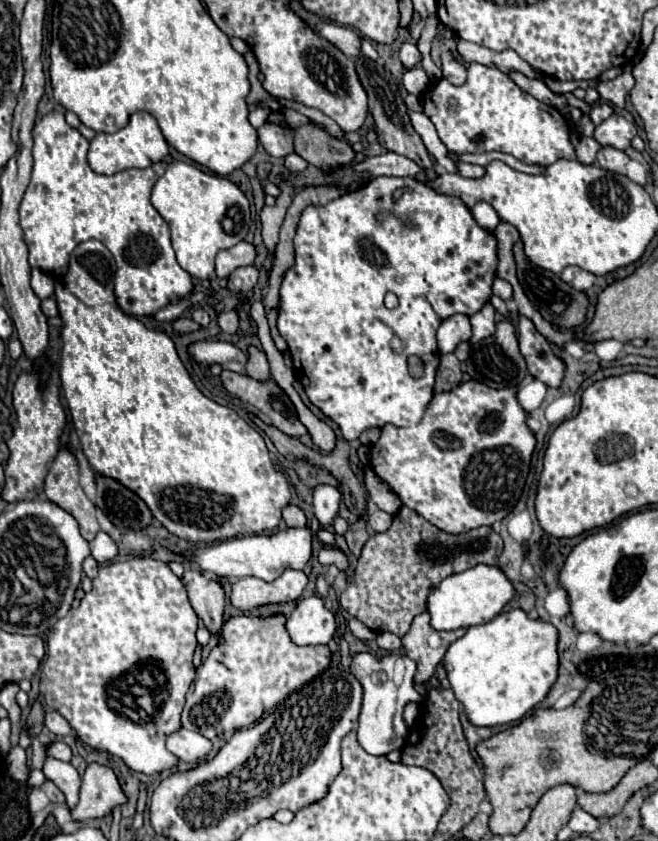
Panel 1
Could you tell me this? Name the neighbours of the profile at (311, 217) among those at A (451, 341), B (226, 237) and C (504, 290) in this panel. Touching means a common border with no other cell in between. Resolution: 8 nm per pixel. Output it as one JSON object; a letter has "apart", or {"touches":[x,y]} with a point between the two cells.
{"A":{"touches":[439,326]},"B":"apart","C":{"touches":[491,284]}}

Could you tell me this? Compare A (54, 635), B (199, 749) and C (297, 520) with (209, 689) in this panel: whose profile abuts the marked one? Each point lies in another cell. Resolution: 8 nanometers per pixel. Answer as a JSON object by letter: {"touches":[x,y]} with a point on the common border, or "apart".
{"A":{"touches":[185,698]},"B":{"touches":[199,733]},"C":"apart"}

